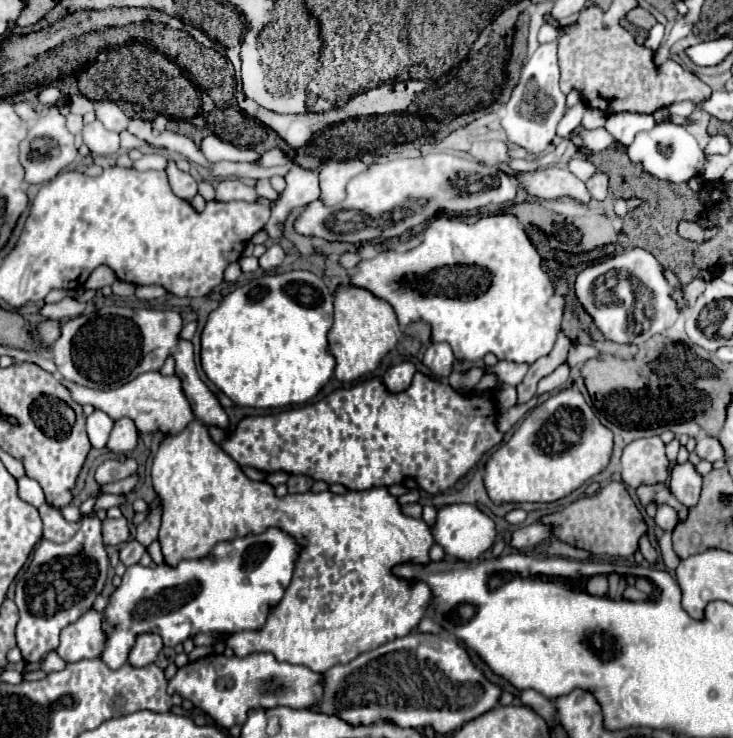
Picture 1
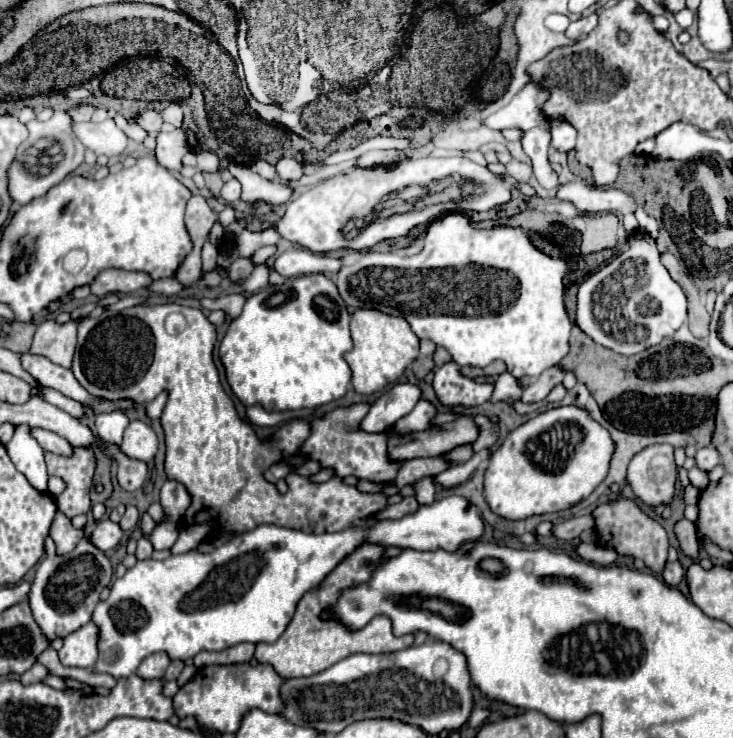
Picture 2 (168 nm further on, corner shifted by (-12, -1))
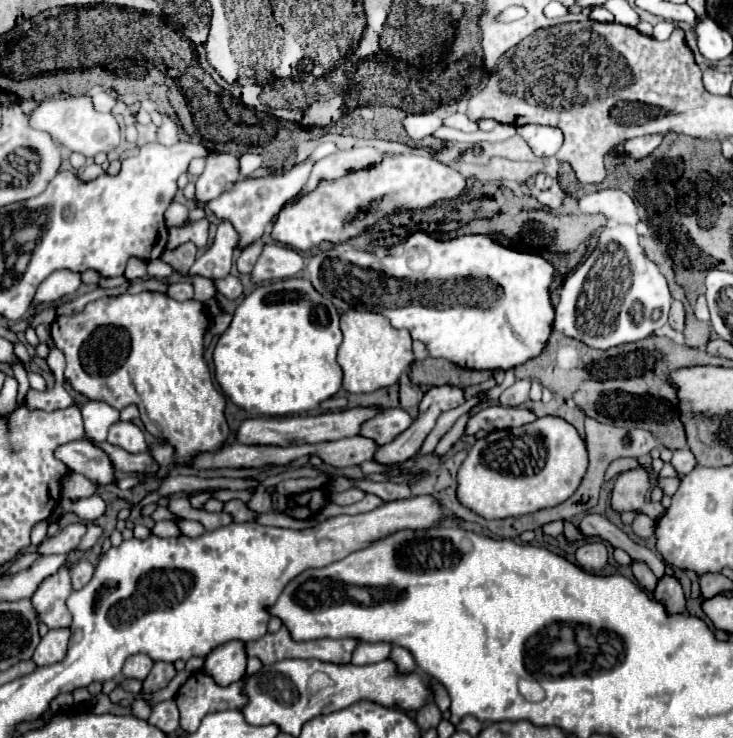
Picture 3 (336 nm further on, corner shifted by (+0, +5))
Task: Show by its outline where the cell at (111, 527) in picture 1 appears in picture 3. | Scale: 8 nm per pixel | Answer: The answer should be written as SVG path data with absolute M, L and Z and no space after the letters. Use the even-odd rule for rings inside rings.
M74 523L64 527L58 535L54 537L46 537L38 547L36 553L38 555L52 555L52 553L68 553L72 549L76 549L76 545L80 543L80 539L86 533L86 525L82 523Z

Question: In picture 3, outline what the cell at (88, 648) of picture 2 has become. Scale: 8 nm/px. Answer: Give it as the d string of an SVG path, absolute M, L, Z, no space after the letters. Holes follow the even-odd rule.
M54 629L54 631L48 631L48 633L42 637L40 645L36 647L36 651L34 651L34 655L32 655L32 661L34 661L38 667L58 663L58 661L64 659L64 655L66 655L68 639L70 639L70 629Z

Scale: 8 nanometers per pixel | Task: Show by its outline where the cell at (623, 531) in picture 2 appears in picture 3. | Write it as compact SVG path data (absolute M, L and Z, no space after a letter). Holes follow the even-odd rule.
M632 563L632 571L634 571L634 579L636 579L636 583L638 583L644 591L654 593L656 583L658 583L656 575L654 575L644 563Z

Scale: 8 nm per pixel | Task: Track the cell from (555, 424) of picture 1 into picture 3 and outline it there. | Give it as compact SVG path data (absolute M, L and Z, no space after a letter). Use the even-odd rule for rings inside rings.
M540 417L534 423L476 439L458 469L456 497L484 519L520 517L564 503L578 489L586 467L586 443L578 431L560 417Z

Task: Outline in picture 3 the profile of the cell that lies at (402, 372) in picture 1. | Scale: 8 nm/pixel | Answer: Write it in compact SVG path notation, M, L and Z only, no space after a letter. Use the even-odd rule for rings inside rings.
M356 407L342 413L324 413L324 415L296 415L296 417L258 417L258 419L246 419L240 423L236 439L242 445L278 445L278 447L290 447L290 445L304 445L304 443L322 443L322 441L336 441L344 437L352 437L360 431L360 425L366 419L372 419L378 411L378 407Z

